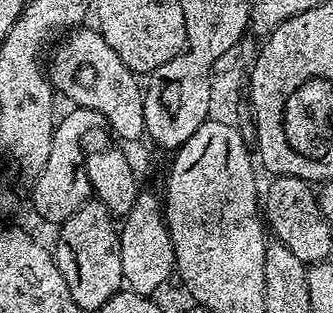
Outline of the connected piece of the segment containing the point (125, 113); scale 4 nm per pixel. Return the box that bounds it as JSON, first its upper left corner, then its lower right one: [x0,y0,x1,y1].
[47,28,146,144]

